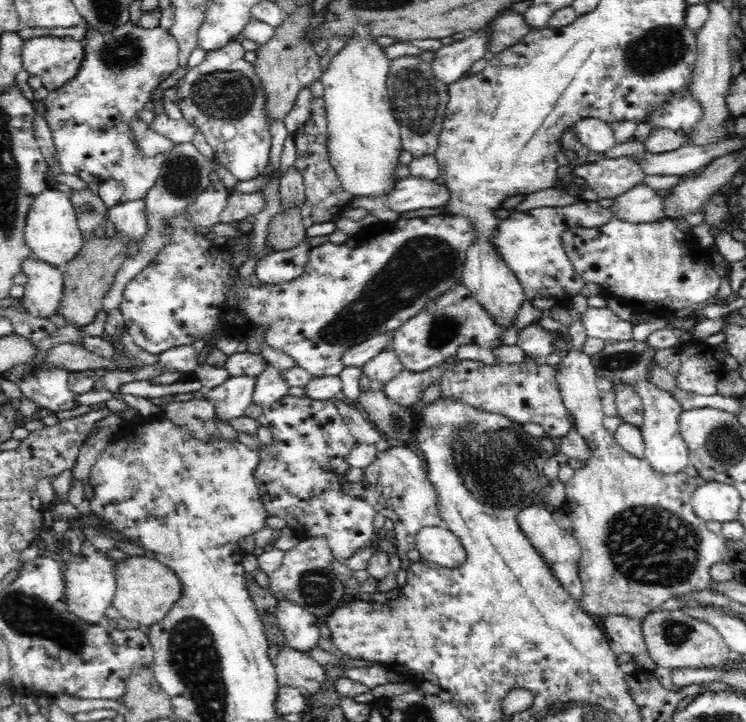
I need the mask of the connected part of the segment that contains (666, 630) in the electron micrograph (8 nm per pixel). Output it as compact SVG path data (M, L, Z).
M656 609L643 622L643 636L650 658L664 668L723 668L726 666L729 647L711 624L684 615L682 610Z

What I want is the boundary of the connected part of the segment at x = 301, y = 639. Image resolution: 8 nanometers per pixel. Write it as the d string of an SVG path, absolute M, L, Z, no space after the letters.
M284 601L279 602L276 617L288 647L306 654L318 648L323 619Z

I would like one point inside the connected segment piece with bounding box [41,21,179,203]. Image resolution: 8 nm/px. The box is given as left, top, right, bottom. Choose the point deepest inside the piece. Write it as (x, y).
(90, 117)

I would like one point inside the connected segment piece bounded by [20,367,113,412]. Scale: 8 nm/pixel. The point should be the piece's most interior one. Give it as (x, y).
(48, 388)

